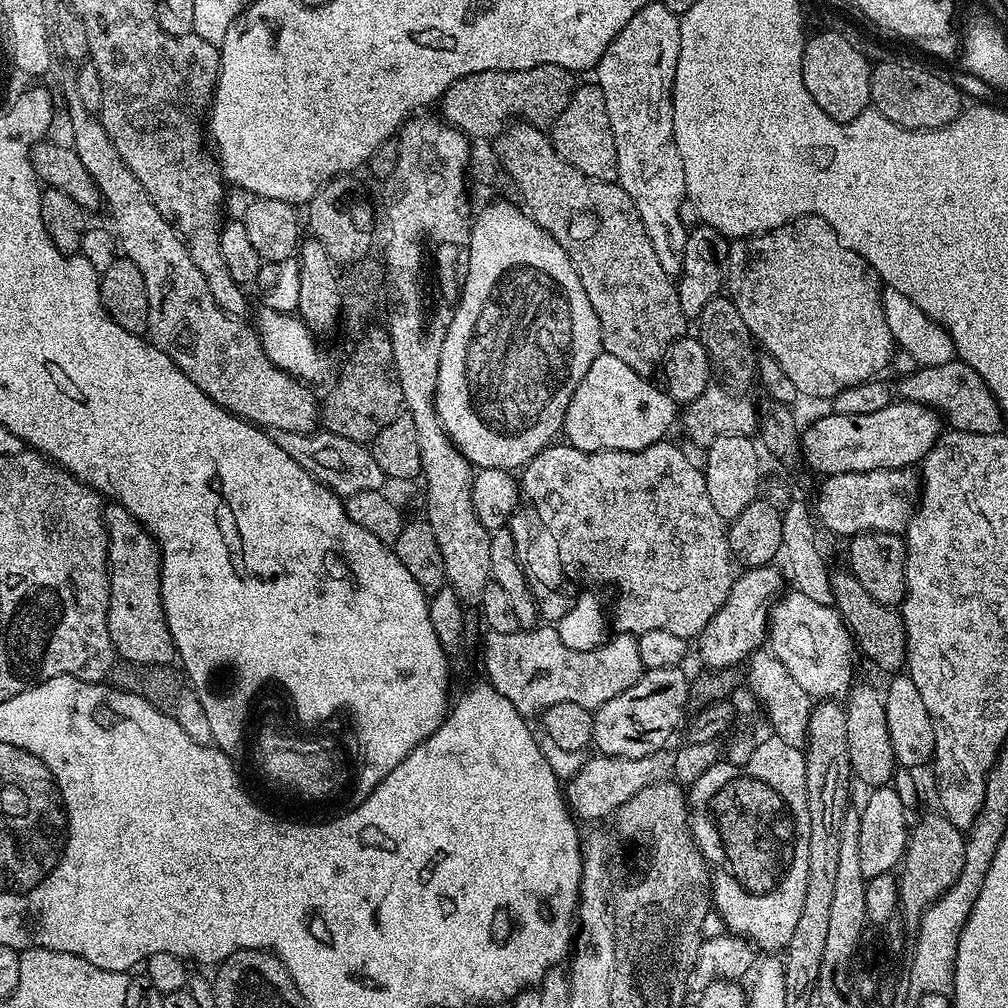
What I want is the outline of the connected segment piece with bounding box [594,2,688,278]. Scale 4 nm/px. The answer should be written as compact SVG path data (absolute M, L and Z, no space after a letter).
M650 2L642 6L622 26L622 30L610 42L610 46L602 54L599 64L594 69L595 83L600 85L606 98L606 114L610 114L610 126L614 134L614 150L618 154L618 170L616 180L630 194L642 222L646 226L646 234L654 246L654 254L673 278L679 277L682 254L686 250L688 228L680 217L680 211L686 208L686 174L682 170L682 158L678 154L678 146L674 142L674 110L672 109L672 83L678 66L678 50L680 49L680 16L666 10L662 2Z

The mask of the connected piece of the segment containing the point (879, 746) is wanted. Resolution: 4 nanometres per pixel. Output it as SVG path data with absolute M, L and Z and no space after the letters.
M855 683L844 702L849 764L853 777L866 784L868 788L885 787L896 771L897 763L888 732L884 699L879 692L868 684Z

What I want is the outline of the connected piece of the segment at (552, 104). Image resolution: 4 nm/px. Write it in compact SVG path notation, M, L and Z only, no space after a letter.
M539 64L530 70L486 70L451 84L438 101L438 112L445 124L451 124L473 141L491 141L512 121L537 126L555 124L572 97L572 80L573 73L553 64Z

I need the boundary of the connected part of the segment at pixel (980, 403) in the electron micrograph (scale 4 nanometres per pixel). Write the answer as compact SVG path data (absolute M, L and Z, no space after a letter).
M955 358L941 365L920 366L908 375L901 375L899 379L899 395L910 402L939 412L943 423L949 429L970 434L1001 433L1004 417L996 404L996 399L993 398L986 382L965 360Z

